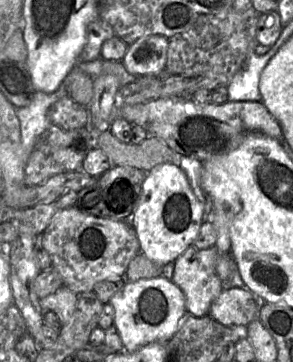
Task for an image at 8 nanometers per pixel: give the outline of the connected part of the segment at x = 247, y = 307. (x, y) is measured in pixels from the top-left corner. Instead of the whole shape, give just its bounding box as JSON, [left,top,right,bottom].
[208,287,264,326]

